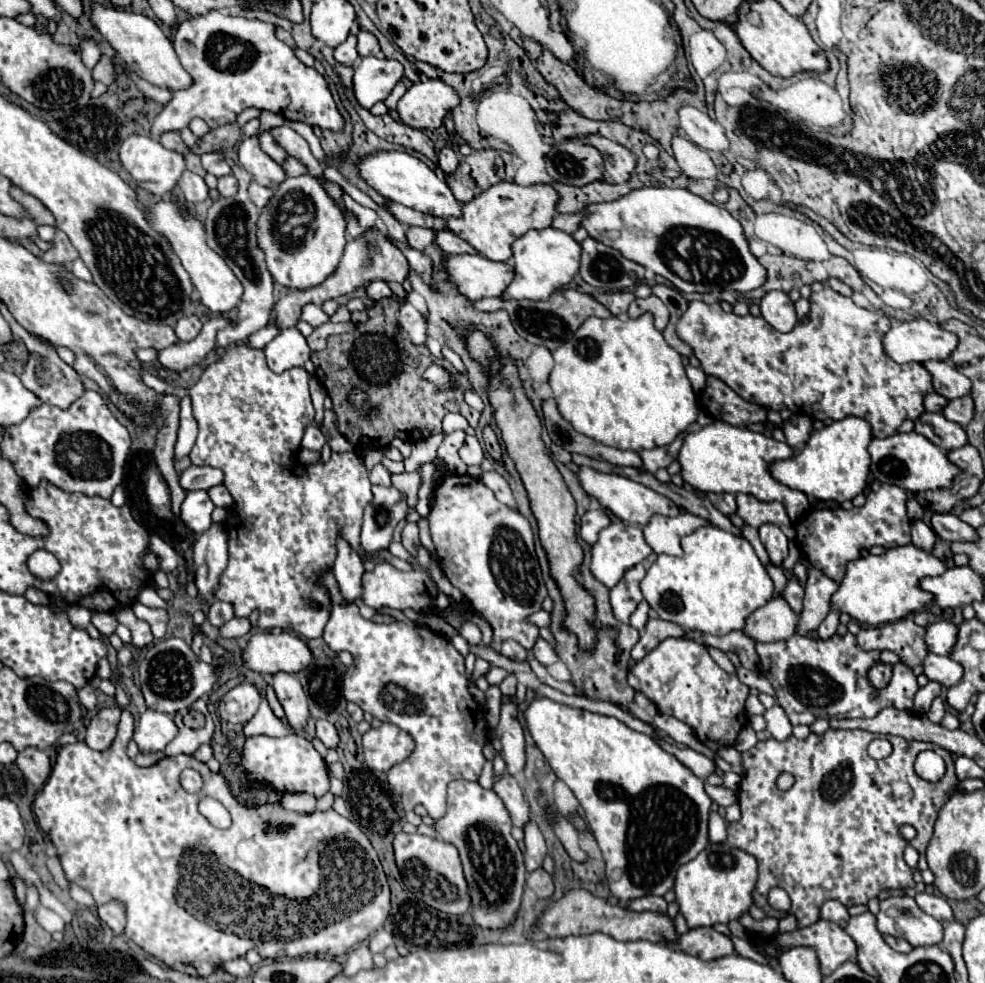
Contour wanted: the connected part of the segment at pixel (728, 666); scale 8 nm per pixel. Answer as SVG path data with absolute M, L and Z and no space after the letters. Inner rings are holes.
M709 648L709 654L711 654L711 658L713 658L725 672L729 672L729 674L735 674L735 672L737 672L735 664L733 664L723 652L719 652L719 650L715 650L715 648Z

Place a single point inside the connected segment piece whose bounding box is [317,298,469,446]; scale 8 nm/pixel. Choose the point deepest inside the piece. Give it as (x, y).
(368, 358)

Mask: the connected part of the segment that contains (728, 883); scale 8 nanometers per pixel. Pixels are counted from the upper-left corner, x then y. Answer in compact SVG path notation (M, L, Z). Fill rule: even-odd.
M707 844L707 848L683 864L675 874L675 900L679 904L679 912L685 916L689 928L713 926L717 922L727 924L729 920L737 920L741 914L749 910L753 904L753 888L757 882L757 860L739 850L729 848L727 844Z

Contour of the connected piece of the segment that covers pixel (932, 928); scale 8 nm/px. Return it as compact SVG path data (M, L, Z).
M909 896L881 900L877 930L881 934L905 938L911 946L941 944L943 940L943 924L933 916L925 914Z

